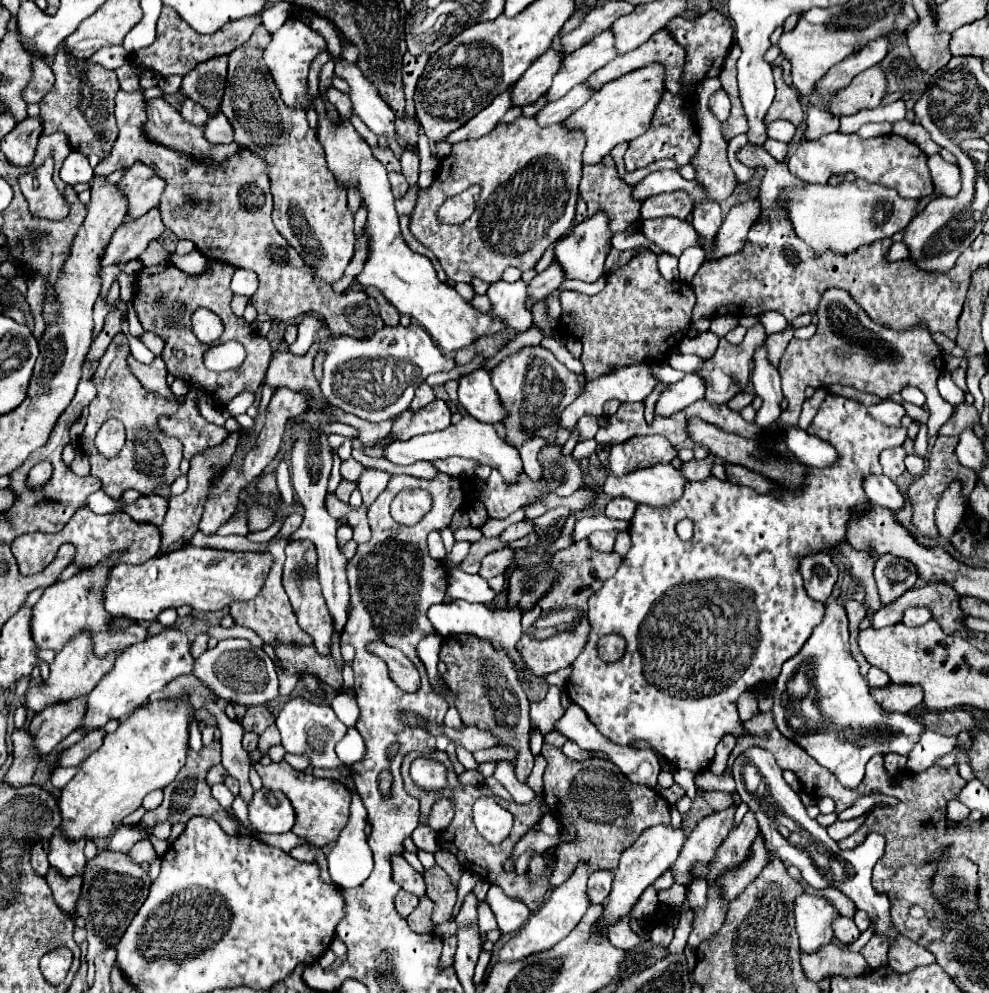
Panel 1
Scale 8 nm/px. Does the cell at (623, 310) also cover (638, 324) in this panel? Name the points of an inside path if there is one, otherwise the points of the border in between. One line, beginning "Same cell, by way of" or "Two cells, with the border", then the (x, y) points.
Same cell, by way of (630, 317)

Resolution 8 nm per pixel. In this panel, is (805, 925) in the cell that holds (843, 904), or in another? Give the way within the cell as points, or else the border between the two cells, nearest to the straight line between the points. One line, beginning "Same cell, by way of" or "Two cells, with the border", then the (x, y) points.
Two cells, with the border (805, 891), (810, 894), (826, 896), (840, 911), (841, 916)

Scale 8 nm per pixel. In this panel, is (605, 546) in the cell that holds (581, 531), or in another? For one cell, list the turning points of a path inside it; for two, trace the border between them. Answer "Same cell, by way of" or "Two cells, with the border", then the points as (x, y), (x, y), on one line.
Two cells, with the border (588, 539), (588, 536), (590, 536), (592, 532), (608, 532), (608, 530), (616, 530), (619, 533)

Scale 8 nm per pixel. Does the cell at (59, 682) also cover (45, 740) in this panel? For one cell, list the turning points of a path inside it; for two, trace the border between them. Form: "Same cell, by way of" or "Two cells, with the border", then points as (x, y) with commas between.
Two cells, with the border (36, 713), (44, 711), (44, 708), (53, 705), (53, 703), (67, 702), (71, 699), (77, 699), (80, 696), (88, 695)

